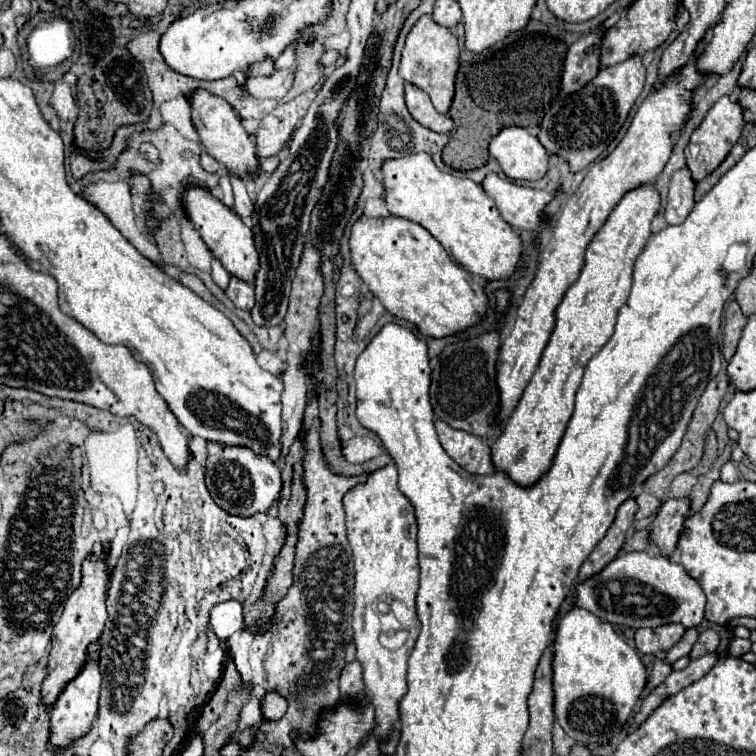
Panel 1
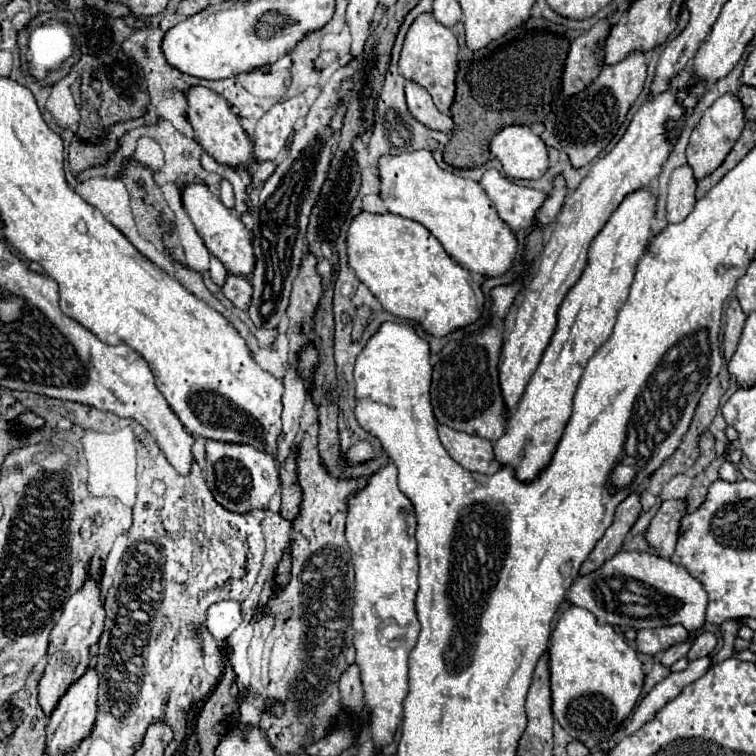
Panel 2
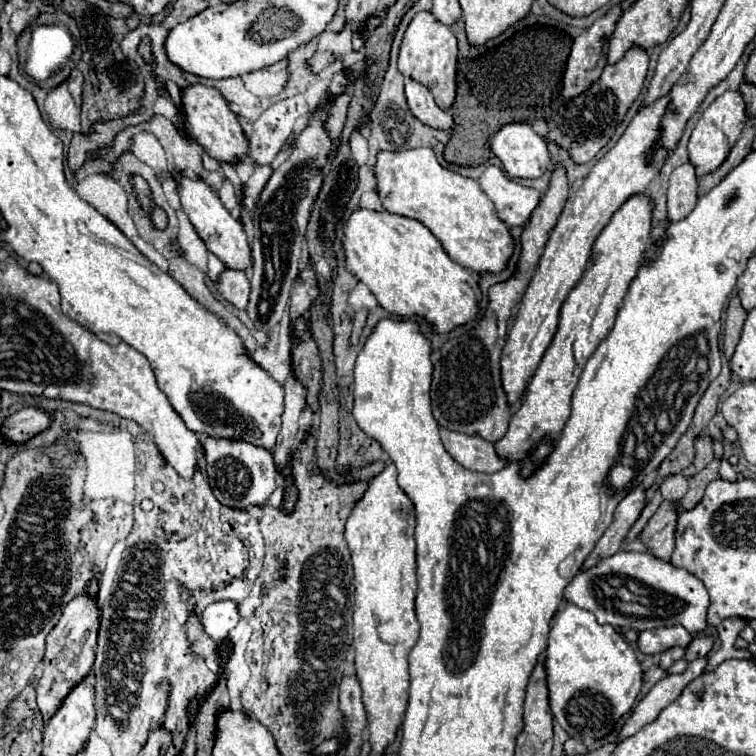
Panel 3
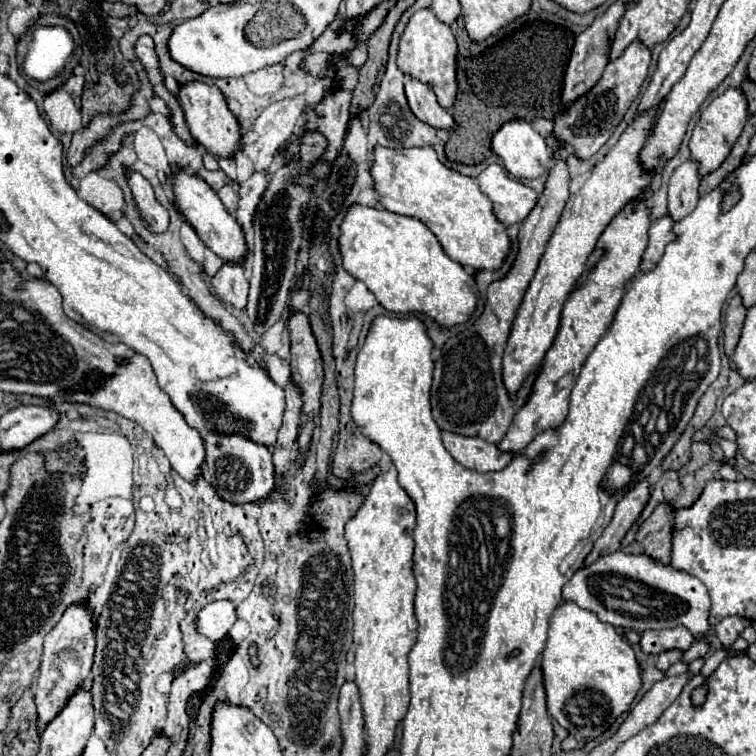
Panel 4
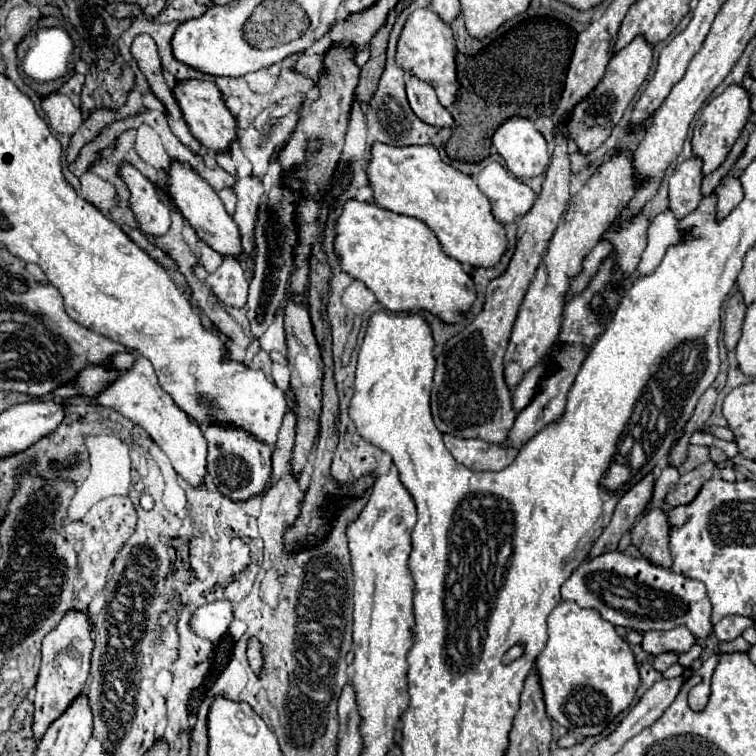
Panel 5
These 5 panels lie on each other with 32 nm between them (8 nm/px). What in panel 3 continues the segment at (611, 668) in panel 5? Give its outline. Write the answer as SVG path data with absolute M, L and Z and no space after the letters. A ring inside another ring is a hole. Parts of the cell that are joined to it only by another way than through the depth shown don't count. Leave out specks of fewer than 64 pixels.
M566 604L556 612L554 624L550 628L550 640L546 650L546 674L548 674L548 694L550 694L550 712L556 722L576 740L598 740L610 734L616 722L628 714L636 702L636 696L642 688L642 668L636 660L632 646L616 634L610 624L598 624L596 616L588 610L580 610L574 604Z

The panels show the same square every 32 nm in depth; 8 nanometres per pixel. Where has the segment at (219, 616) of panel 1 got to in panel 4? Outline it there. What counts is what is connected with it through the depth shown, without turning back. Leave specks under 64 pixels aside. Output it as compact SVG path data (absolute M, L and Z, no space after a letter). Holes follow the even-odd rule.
M230 600L212 602L198 612L198 630L200 630L200 634L218 642L230 632L230 628L234 626L236 620L238 620L238 616L236 616L234 602L230 602Z

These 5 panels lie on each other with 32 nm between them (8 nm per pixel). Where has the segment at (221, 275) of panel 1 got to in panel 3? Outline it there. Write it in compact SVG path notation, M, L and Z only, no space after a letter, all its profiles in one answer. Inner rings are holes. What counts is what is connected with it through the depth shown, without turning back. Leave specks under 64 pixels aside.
M208 252L208 276L210 276L210 280L220 280L220 272L224 272L224 264L212 254L212 252Z

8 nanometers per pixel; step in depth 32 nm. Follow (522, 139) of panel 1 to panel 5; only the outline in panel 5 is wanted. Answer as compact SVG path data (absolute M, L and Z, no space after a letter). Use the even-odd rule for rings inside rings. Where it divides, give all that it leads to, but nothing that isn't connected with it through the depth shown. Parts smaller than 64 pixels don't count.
M526 118L506 120L492 136L492 146L516 178L534 178L548 170L550 152L544 136Z

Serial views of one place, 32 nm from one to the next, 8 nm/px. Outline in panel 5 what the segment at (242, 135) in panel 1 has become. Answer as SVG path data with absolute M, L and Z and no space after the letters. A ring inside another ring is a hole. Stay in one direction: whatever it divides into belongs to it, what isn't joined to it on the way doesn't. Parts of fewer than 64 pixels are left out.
M204 80L178 82L174 88L174 98L178 100L184 112L184 120L192 136L196 136L196 140L200 140L200 144L212 150L214 154L228 154L232 148L232 140L238 140L236 136L238 124L236 124L236 118L230 114L230 110L226 108L218 86L212 82L204 82Z

